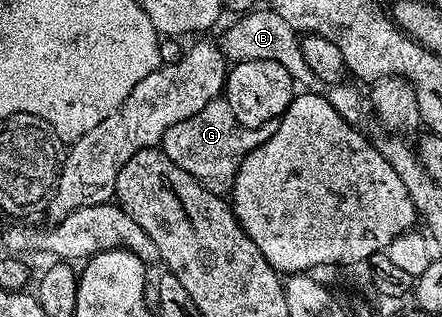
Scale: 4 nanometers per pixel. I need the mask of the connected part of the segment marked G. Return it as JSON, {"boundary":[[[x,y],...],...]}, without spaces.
{"boundary":[[[225,97],[216,98],[200,109],[195,116],[188,117],[187,120],[180,121],[179,124],[172,125],[160,142],[160,149],[184,173],[188,173],[204,189],[212,193],[225,196],[234,185],[234,178],[240,169],[242,159],[252,149],[256,149],[272,133],[276,133],[278,120],[264,121],[264,125],[259,127],[245,127],[236,121],[232,109],[228,105]]]}

